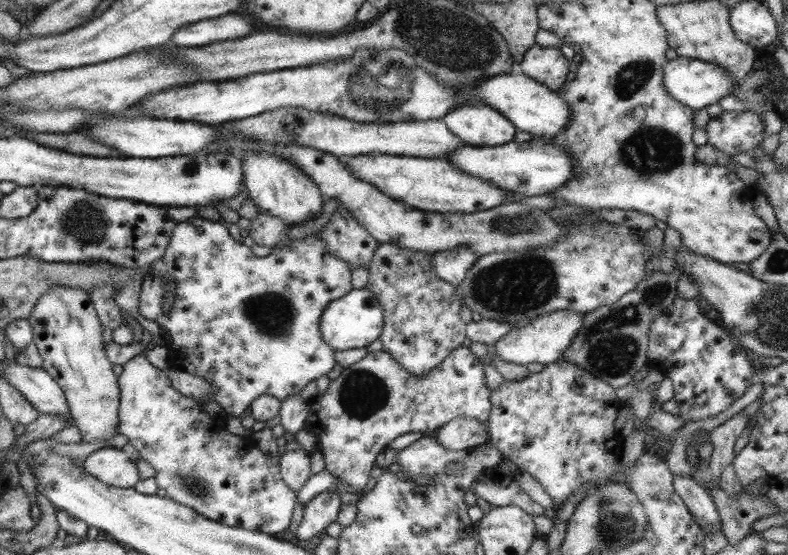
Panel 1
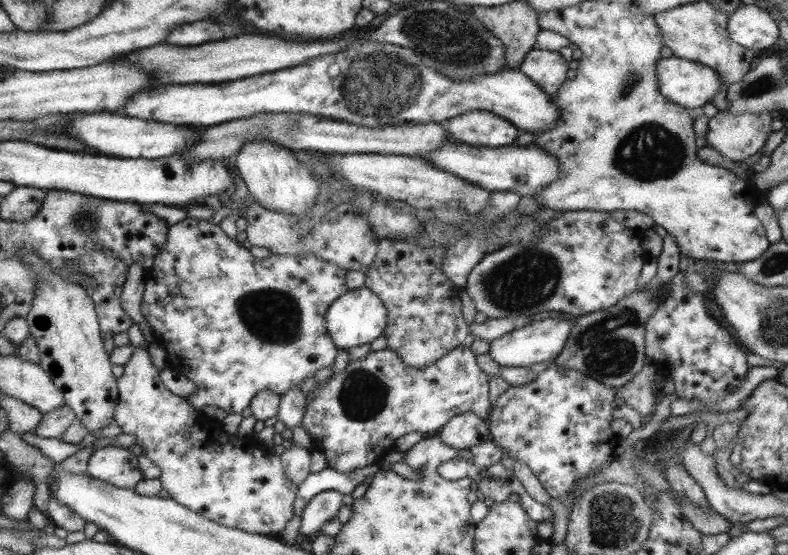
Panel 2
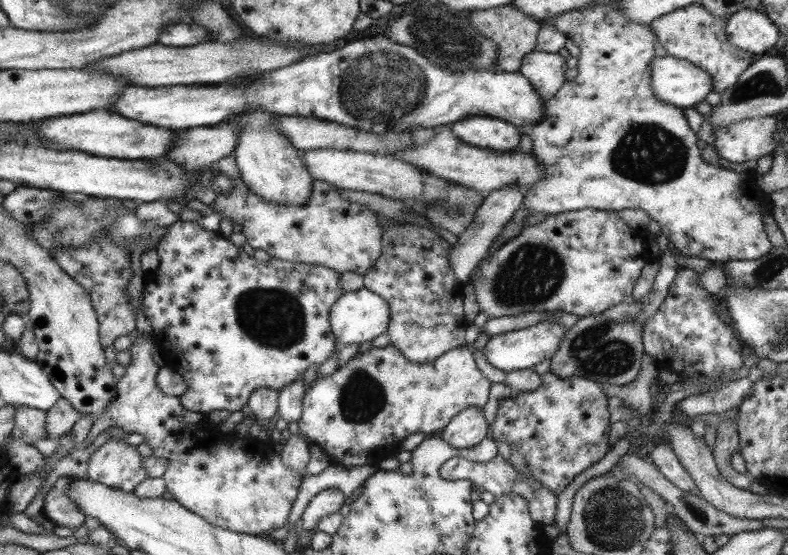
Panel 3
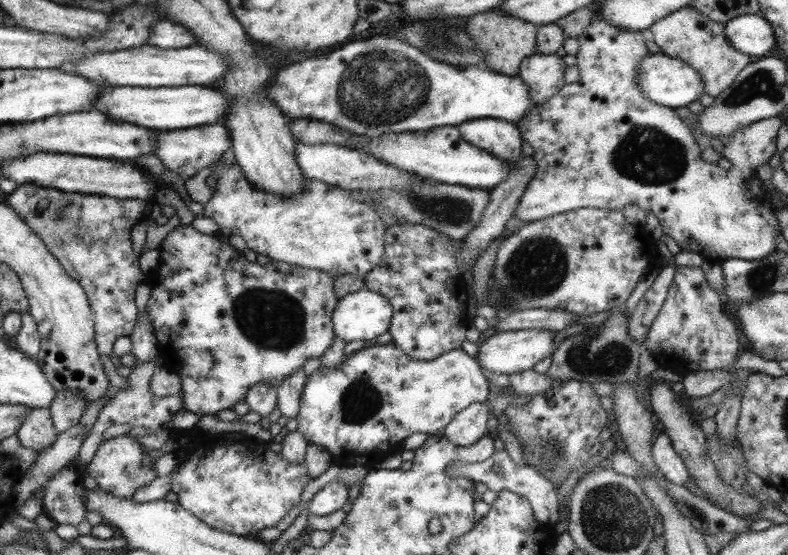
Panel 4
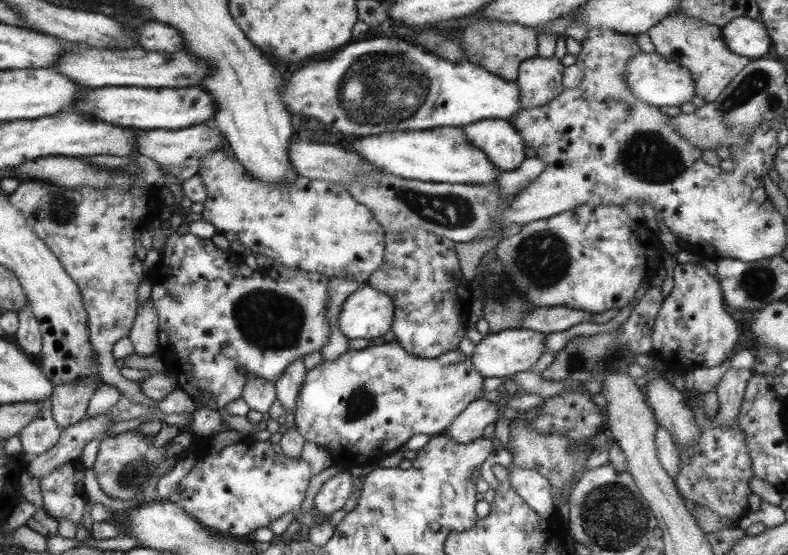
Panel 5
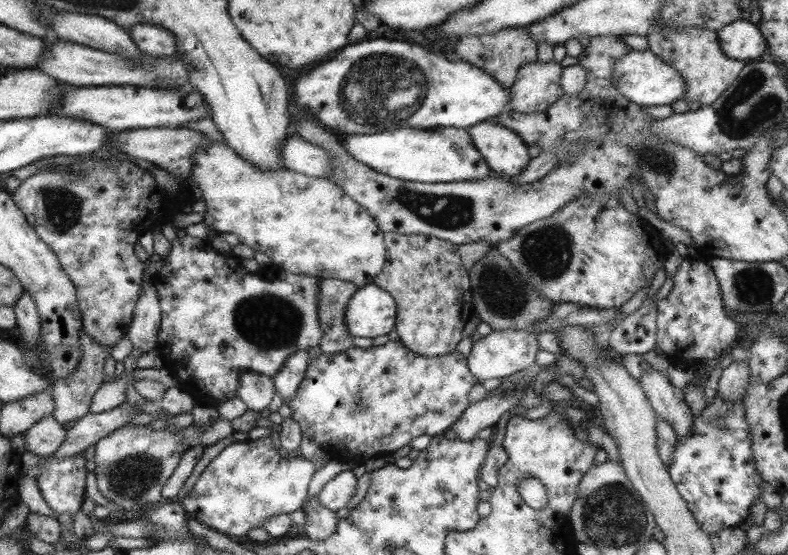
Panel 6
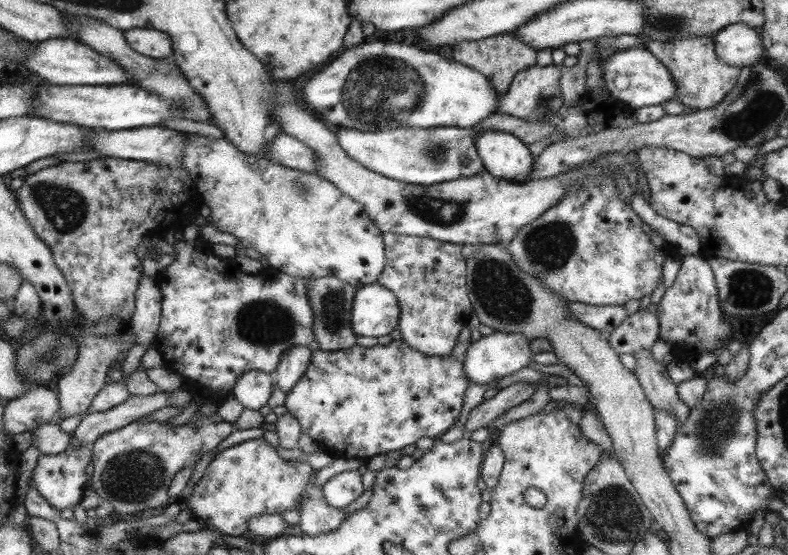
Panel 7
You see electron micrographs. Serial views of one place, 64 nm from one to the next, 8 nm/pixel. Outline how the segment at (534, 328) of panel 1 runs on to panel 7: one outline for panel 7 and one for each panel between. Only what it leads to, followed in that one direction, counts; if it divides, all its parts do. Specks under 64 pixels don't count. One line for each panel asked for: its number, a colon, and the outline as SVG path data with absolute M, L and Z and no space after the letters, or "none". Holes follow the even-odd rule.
2: M563 314L563 318L545 318L545 320L531 320L527 326L511 330L509 334L503 334L501 338L493 340L489 344L489 356L499 364L499 366L523 366L527 368L529 364L537 362L553 362L559 352L563 350L563 344L573 330L575 320L571 314ZM571 318L571 320L565 320Z
3: M543 320L543 322L537 322L535 326L527 326L527 328L521 328L521 330L513 330L513 332L505 332L505 334L497 334L493 336L485 348L483 348L483 356L485 360L503 370L503 372L511 372L511 370L531 370L531 366L543 362L543 360L551 360L553 354L557 352L559 348L559 342L561 338L565 336L565 326L557 324L557 322L549 322L549 320Z
4: M531 328L531 330L517 330L517 332L499 332L495 336L489 336L483 344L479 344L479 366L497 374L515 374L523 370L531 370L537 362L547 358L555 344L553 338L557 336L551 328Z
5: M501 330L497 334L485 334L483 340L475 346L471 354L473 368L483 378L511 378L517 372L527 372L537 364L537 360L547 352L547 346L543 344L547 334L535 332L535 330Z
6: M501 330L501 332L491 332L479 342L473 344L471 354L467 358L467 366L471 374L483 382L487 378L507 378L515 372L521 372L529 366L535 364L539 352L537 344L537 332L525 332L525 330Z
7: M493 332L485 338L479 338L475 342L471 342L471 346L465 352L465 360L463 360L463 370L465 376L475 382L475 384L487 384L489 380L499 382L503 376L509 376L525 366L531 364L533 360L533 352L531 352L531 340L525 338L523 334L509 334L509 332Z

